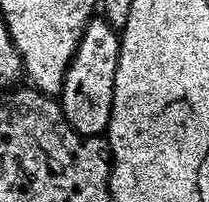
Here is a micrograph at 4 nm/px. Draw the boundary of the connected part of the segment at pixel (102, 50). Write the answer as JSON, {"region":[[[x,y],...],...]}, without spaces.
{"region":[[[102,18],[88,20],[71,59],[71,65],[67,67],[61,103],[65,118],[80,136],[103,136],[106,133],[113,106],[115,75],[119,61],[119,38],[120,33],[109,21]]]}

